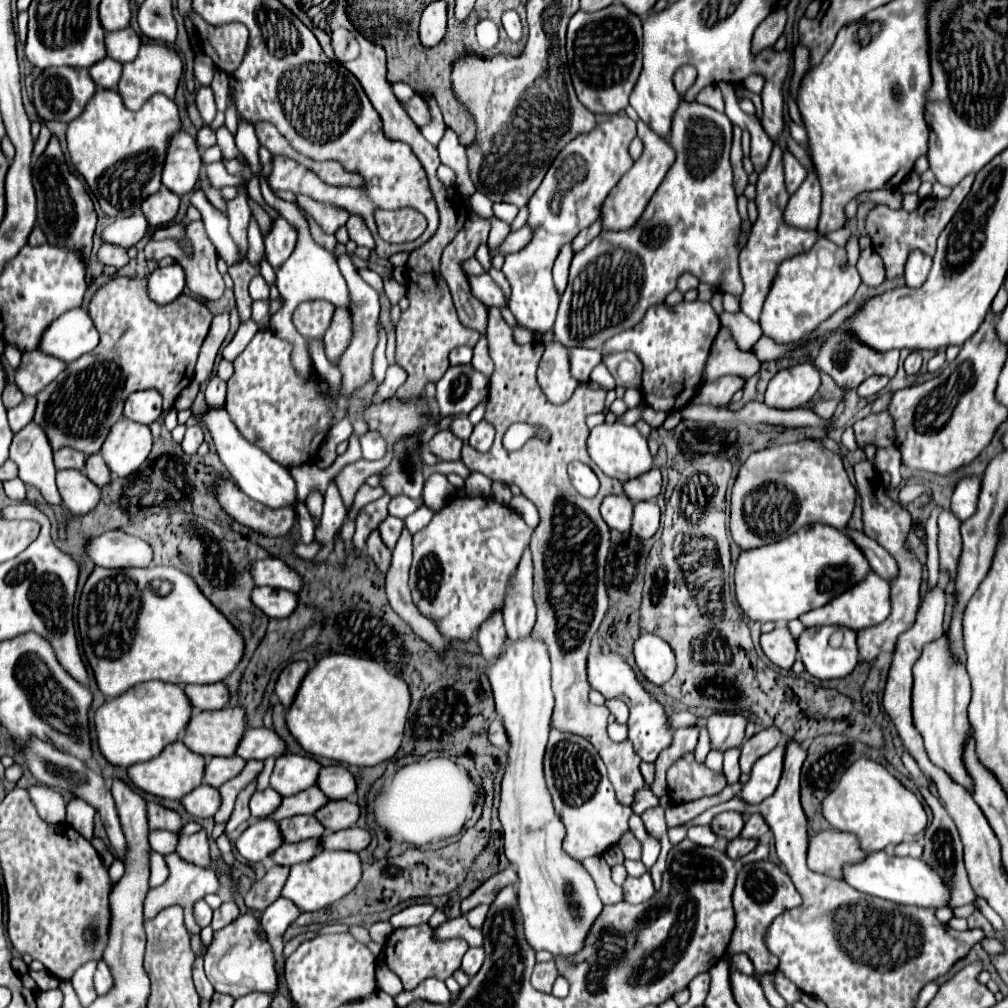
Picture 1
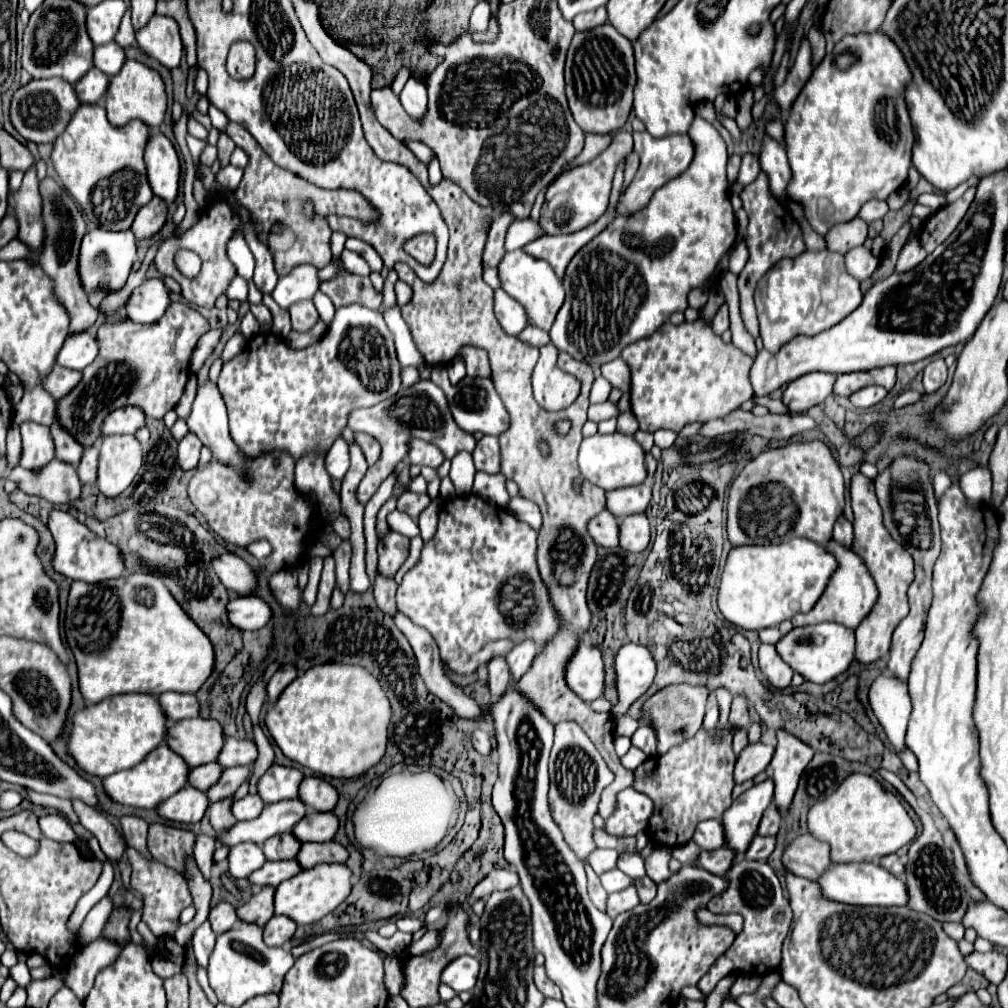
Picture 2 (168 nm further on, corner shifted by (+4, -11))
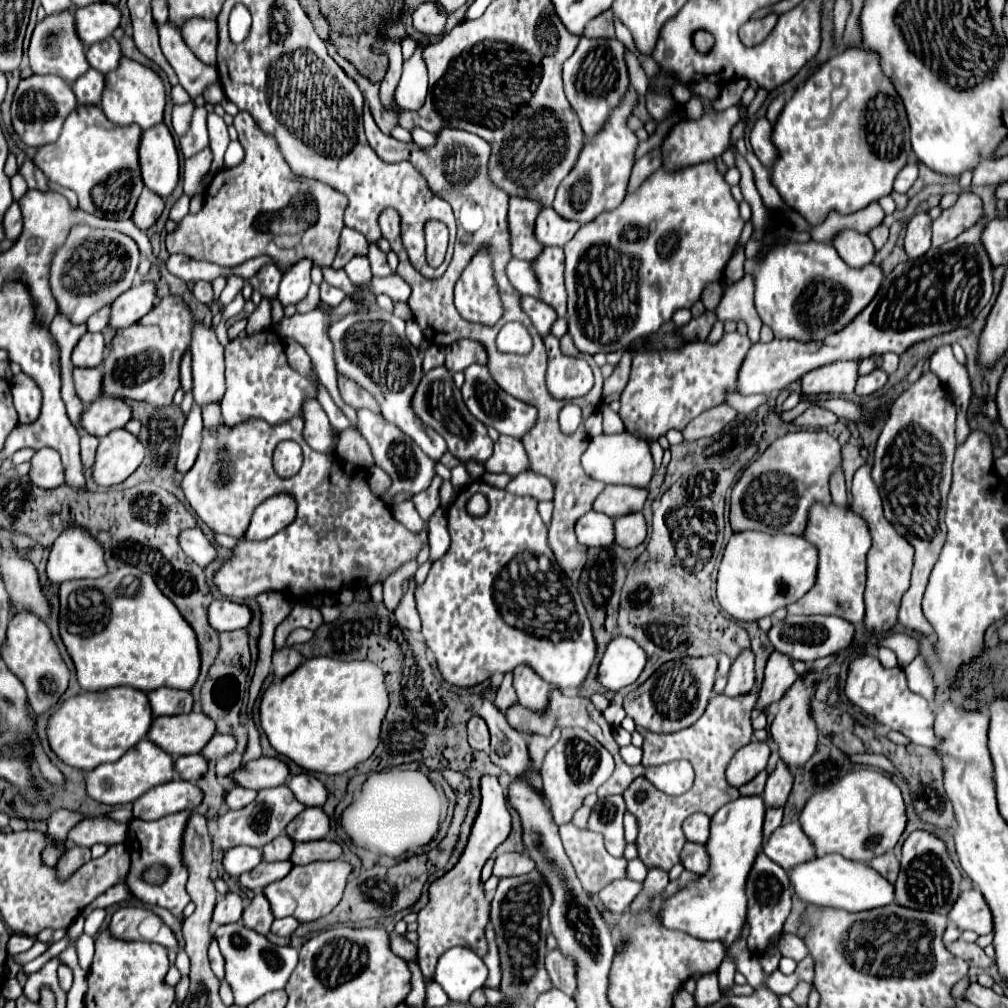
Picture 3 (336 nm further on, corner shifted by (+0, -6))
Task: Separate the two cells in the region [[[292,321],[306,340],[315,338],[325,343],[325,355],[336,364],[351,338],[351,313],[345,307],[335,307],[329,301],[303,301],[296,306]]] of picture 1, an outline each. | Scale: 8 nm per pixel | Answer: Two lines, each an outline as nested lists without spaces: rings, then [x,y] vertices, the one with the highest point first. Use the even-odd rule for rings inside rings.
[[[325,300],[303,301],[296,306],[292,321],[300,335],[306,340],[315,338],[322,340],[326,329],[330,326],[335,305]]]
[[[335,307],[332,321],[326,334],[324,334],[323,342],[325,343],[325,355],[330,363],[336,364],[344,353],[345,346],[351,338],[351,313],[345,307]]]

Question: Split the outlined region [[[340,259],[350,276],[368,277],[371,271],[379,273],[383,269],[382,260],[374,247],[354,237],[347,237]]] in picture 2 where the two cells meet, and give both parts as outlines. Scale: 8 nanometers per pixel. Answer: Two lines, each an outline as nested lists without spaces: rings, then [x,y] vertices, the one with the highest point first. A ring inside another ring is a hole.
[[[347,237],[345,249],[360,254],[360,256],[364,258],[364,261],[368,263],[370,271],[379,273],[381,272],[380,270],[383,269],[383,263],[380,256],[375,251],[374,247],[364,242],[364,240],[360,240],[354,237]]]
[[[344,249],[340,259],[346,267],[347,274],[350,276],[361,275],[361,277],[368,277],[371,272],[368,263],[357,252]]]

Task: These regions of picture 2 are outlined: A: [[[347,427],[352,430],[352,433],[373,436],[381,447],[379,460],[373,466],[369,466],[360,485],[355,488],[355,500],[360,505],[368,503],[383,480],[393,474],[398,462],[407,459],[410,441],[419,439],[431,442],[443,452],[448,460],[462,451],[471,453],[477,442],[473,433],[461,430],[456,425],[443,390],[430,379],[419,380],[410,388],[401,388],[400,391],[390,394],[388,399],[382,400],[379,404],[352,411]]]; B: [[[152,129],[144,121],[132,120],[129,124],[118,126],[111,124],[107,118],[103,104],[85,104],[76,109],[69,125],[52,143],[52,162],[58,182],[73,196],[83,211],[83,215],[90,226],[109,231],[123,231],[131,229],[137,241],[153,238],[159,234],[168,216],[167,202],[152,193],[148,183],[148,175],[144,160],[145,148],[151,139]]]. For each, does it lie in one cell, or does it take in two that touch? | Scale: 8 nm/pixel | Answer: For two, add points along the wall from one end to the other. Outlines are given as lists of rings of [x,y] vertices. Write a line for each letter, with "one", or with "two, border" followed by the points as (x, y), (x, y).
A: one
B: two, border (154, 196), (135, 214), (131, 228)

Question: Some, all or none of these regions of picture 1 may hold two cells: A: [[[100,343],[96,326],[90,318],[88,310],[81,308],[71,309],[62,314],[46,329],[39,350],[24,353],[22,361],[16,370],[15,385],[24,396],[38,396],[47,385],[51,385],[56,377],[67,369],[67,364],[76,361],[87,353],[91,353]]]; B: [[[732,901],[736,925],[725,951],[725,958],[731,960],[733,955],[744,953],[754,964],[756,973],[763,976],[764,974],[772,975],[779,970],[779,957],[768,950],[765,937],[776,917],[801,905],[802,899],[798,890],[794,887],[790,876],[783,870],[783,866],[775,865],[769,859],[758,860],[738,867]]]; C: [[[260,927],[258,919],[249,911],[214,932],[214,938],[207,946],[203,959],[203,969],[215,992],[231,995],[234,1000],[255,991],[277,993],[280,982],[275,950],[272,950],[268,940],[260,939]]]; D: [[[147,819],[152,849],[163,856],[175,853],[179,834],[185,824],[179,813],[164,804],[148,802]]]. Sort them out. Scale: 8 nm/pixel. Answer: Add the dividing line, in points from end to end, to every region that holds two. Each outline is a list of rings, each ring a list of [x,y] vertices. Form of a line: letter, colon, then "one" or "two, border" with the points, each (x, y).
A: two, border (38, 350), (59, 357), (66, 364)
B: one
C: one
D: two, border (149, 830), (164, 829), (178, 836)

